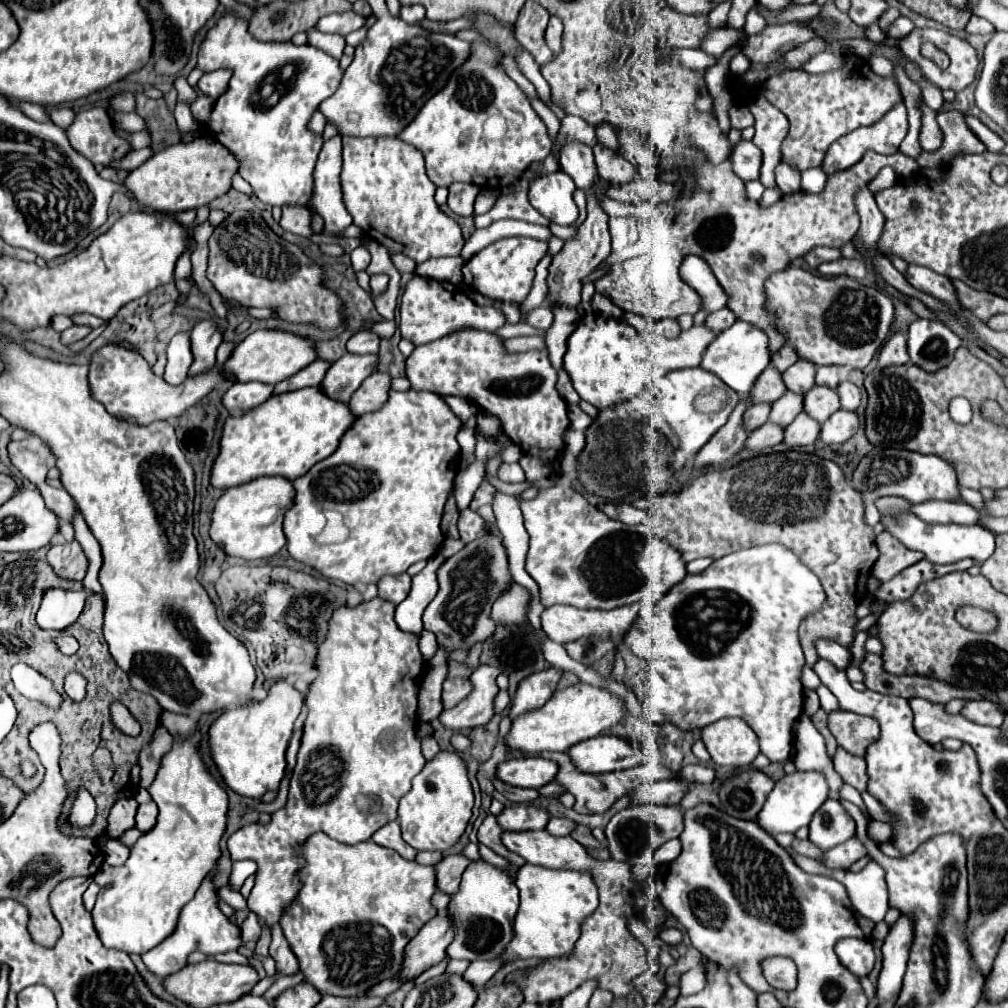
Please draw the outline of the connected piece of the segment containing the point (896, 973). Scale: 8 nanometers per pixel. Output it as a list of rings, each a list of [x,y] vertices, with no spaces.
[[[900,917],[890,927],[890,933],[882,945],[882,971],[876,985],[880,1007],[894,1007],[892,1001],[896,1001],[902,989],[902,977],[906,971],[912,937],[914,935],[910,929],[910,921],[906,921],[906,917]]]

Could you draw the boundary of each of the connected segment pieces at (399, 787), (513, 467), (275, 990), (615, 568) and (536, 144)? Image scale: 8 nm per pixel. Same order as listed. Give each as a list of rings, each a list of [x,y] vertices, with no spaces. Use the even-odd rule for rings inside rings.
[[[374,597],[358,603],[356,607],[342,605],[332,613],[326,637],[318,645],[314,661],[318,677],[310,683],[304,699],[308,715],[304,719],[298,763],[288,785],[288,801],[280,811],[272,813],[270,823],[244,825],[228,839],[232,861],[254,859],[258,863],[256,883],[248,897],[248,909],[254,911],[268,927],[280,921],[282,909],[300,889],[296,875],[304,863],[296,857],[292,845],[302,843],[308,833],[314,831],[324,831],[332,839],[350,845],[370,839],[376,829],[396,819],[400,797],[410,789],[412,777],[418,775],[426,763],[414,729],[414,721],[418,721],[418,693],[422,675],[426,673],[426,661],[418,649],[420,637],[402,631],[394,621],[394,611],[394,603]]]
[[[502,463],[498,467],[498,477],[506,483],[522,483],[524,481],[524,471],[518,463]]]
[[[298,971],[296,975],[290,975],[290,977],[278,977],[276,979],[276,983],[264,993],[264,997],[268,999],[268,1001],[272,1001],[272,999],[276,999],[282,991],[286,991],[288,987],[294,987],[294,985],[298,985],[298,983],[302,983],[302,981],[306,981],[306,977],[304,977],[304,973],[302,971]]]
[[[568,485],[542,489],[534,499],[520,501],[520,509],[530,535],[526,571],[538,583],[544,607],[562,603],[580,609],[616,609],[646,595],[660,599],[684,577],[680,553],[652,535],[650,527],[610,519]]]
[[[490,39],[484,43],[472,43],[468,59],[450,75],[444,89],[426,101],[418,117],[400,133],[400,139],[422,151],[428,177],[432,183],[436,183],[436,187],[464,182],[474,183],[478,187],[504,189],[518,181],[532,161],[544,161],[552,147],[552,139],[544,121],[530,107],[522,89],[506,75],[500,63],[500,49]]]

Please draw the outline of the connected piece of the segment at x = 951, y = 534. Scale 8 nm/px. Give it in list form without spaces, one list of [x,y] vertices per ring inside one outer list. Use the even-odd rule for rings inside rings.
[[[880,497],[876,499],[876,507],[880,511],[880,523],[886,527],[886,531],[902,541],[908,549],[924,553],[925,558],[934,565],[956,563],[960,559],[972,557],[976,561],[986,561],[994,551],[994,535],[980,527],[980,525],[958,525],[958,523],[946,523],[946,525],[930,525],[916,517],[910,509],[912,503],[904,497]]]

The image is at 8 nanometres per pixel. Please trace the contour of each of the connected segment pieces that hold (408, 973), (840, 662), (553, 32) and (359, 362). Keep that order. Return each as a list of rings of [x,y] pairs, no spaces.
[[[438,913],[406,945],[402,971],[398,971],[398,977],[416,979],[420,973],[440,963],[446,957],[446,947],[450,945],[452,937],[454,937],[454,929],[450,917],[446,917],[446,913]]]
[[[818,641],[818,655],[842,671],[846,671],[852,665],[850,651],[834,641]]]
[[[552,15],[546,29],[546,45],[552,49],[552,53],[560,51],[560,35],[562,35],[562,21],[556,15]]]
[[[346,353],[342,359],[334,361],[332,367],[326,371],[320,389],[334,401],[348,403],[350,395],[360,387],[360,383],[372,375],[376,369],[378,357],[376,355],[352,355]]]

